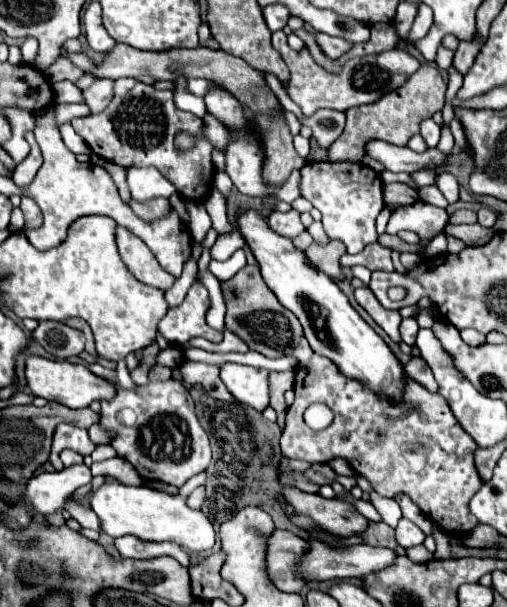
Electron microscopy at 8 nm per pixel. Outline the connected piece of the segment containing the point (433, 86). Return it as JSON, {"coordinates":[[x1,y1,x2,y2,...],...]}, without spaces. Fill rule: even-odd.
{"coordinates":[[422,65,407,81,407,85,403,85,397,91,387,93,383,99,371,103,371,105,363,105,363,107,351,107,347,109,347,123,343,129,343,135,339,135,339,139,327,149,329,153,329,161,353,161,359,163,363,159,363,151,361,147,365,145,365,141,369,139,383,139,395,145,407,145,407,141,419,133,419,123,427,117,431,117,435,111,443,109,445,103,445,89,447,85,434,67]]}

